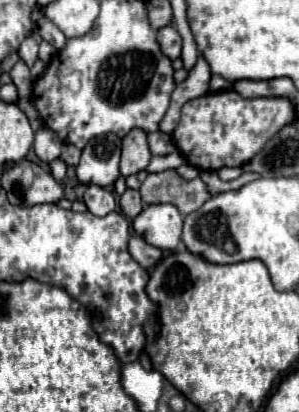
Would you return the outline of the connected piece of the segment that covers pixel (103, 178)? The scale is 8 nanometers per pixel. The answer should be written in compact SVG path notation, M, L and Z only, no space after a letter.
M102 134L86 144L82 150L80 164L76 168L78 180L82 184L96 184L96 186L112 186L118 172L120 162L120 138L116 134Z

